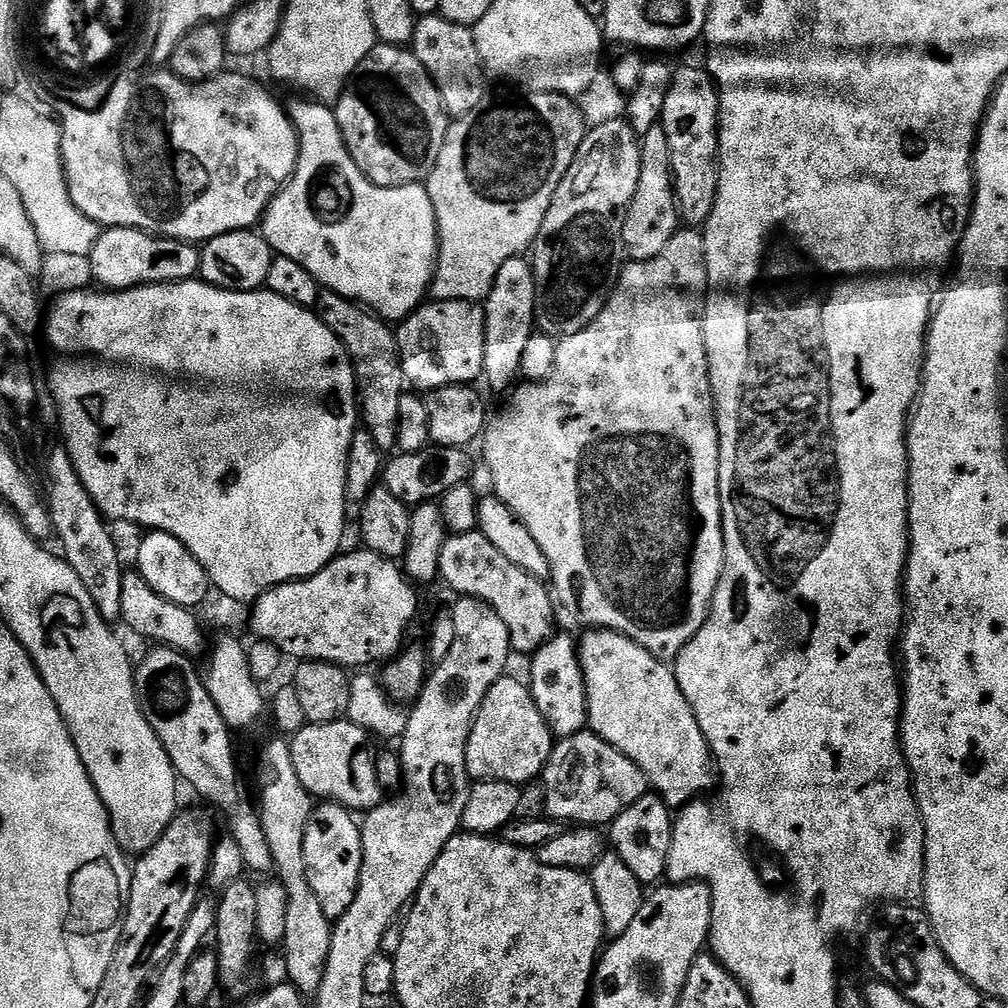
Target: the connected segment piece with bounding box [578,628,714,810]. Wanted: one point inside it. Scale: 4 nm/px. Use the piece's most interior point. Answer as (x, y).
(634, 702)

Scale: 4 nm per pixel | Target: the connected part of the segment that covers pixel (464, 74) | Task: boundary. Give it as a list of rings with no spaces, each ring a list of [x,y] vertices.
[[[439,14],[421,16],[416,21],[410,51],[416,55],[418,62],[422,62],[422,66],[426,66],[426,70],[432,76],[449,117],[459,118],[470,114],[470,110],[474,110],[474,106],[482,102],[486,95],[486,87],[484,88],[486,69],[480,63],[472,28],[450,22]]]

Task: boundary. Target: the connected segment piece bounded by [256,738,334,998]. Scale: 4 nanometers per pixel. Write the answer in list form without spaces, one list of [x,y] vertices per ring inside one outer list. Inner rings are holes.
[[[284,738],[272,740],[260,752],[260,761],[256,764],[256,784],[261,788],[260,800],[258,796],[258,811],[262,830],[266,834],[266,843],[270,845],[270,854],[274,854],[274,874],[278,882],[286,890],[286,934],[282,941],[282,955],[289,970],[289,981],[297,988],[301,997],[308,998],[320,989],[322,974],[326,970],[326,958],[330,954],[333,921],[328,920],[318,903],[317,895],[311,890],[306,872],[306,854],[303,853],[306,830],[314,809],[314,798],[302,786],[298,778],[298,770],[294,770],[294,758],[289,741]]]

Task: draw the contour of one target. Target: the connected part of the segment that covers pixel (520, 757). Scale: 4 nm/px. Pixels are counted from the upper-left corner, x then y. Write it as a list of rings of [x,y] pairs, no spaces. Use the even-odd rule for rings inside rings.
[[[512,674],[494,682],[478,710],[468,739],[466,762],[473,781],[501,780],[521,786],[531,784],[543,773],[552,757],[552,729],[532,697],[527,683],[515,680]]]

